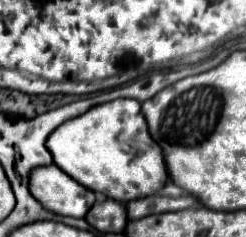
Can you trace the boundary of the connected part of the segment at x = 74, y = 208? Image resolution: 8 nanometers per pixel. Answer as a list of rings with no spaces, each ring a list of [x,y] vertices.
[[[55,164],[41,166],[31,172],[29,180],[31,194],[51,212],[59,216],[83,218],[89,208],[93,208],[95,194],[75,182],[69,174],[65,174]]]

